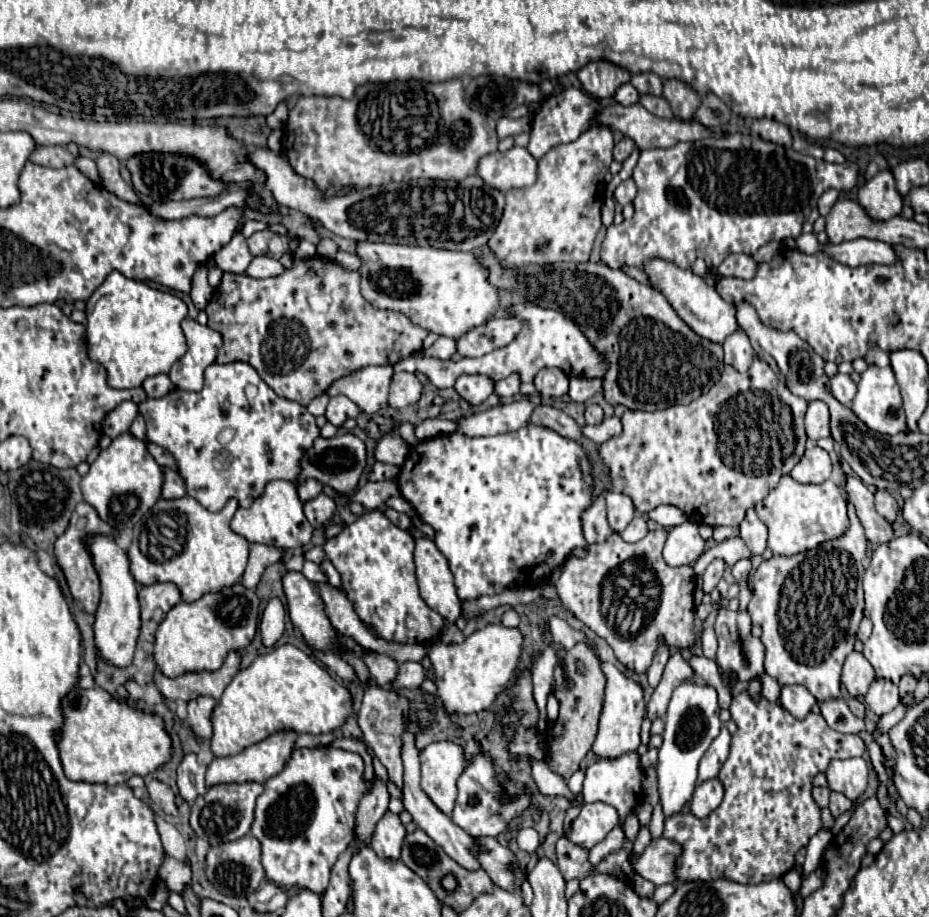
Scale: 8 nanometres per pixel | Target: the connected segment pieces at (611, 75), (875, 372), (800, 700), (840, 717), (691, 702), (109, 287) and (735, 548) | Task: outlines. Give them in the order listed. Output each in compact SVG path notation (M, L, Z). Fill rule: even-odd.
M591 61L577 71L577 77L587 93L593 93L597 99L613 97L617 85L629 83L631 73L611 61Z
M869 365L867 371L861 375L861 381L857 385L857 395L851 401L851 411L873 431L883 435L897 435L905 431L905 413L901 407L901 393L897 379L893 375L893 369L879 369L875 365Z
M785 685L781 689L779 701L783 709L787 709L797 719L803 719L811 711L811 707L817 703L817 699L803 685Z
M843 697L819 701L819 709L821 709L821 715L827 721L827 725L839 733L859 733L865 729L865 721L855 717L849 711Z
M685 681L681 683L671 697L663 733L663 745L659 749L657 759L657 775L659 775L659 793L665 817L679 813L687 799L691 799L697 787L697 765L713 739L719 735L721 719L719 719L719 703L717 691L707 683Z
M113 271L103 281L99 289L89 297L85 307L85 345L91 361L99 363L107 371L107 385L113 389L131 389L141 387L143 381L151 375L167 373L171 365L185 353L185 335L181 333L181 321L187 317L187 305L173 293L153 289L141 281L127 279L123 273Z
M729 537L727 541L717 543L715 547L711 547L709 553L713 553L713 557L723 559L729 567L733 567L741 559L749 559L751 557L751 551L745 547L741 537Z

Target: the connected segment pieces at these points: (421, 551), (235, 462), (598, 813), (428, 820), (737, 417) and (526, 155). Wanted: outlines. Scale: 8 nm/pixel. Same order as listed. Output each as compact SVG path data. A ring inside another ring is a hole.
M415 539L415 565L419 591L425 603L449 621L459 619L461 599L455 593L453 573L445 555L431 539Z
M241 361L227 365L209 365L205 369L205 387L199 393L173 389L161 399L143 401L139 405L139 413L147 423L147 439L165 447L175 457L177 471L185 479L187 493L209 511L221 511L229 499L237 499L241 507L249 507L273 479L297 483L301 475L303 455L319 437L319 427L307 407L279 397L267 383L261 381L257 371L249 363ZM247 385L257 387L255 403L251 407L245 397Z
M593 803L583 805L581 815L573 823L573 831L569 833L569 841L591 849L601 843L615 827L619 827L619 813L611 805Z
M405 733L403 737L405 745L403 745L403 767L405 767L405 783L403 783L403 805L405 809L411 813L413 821L419 825L419 829L423 829L439 847L443 847L443 851L455 859L461 867L469 869L469 871L477 871L481 869L481 863L477 861L477 853L481 851L481 845L475 837L471 837L469 833L465 833L461 827L457 827L447 815L443 815L433 801L429 801L429 797L425 797L425 793L419 787L419 751L415 747L415 739L411 733Z
M757 355L747 373L739 373L731 365L725 367L721 379L701 397L689 405L671 405L663 411L625 411L623 433L601 445L601 455L609 467L613 491L629 495L639 513L649 513L659 505L673 505L685 513L687 519L705 525L739 527L745 511L779 483L783 475L783 441L785 447L797 449L797 441L787 435L805 435L801 425L789 427L785 423L803 423L807 401L793 395Z
M513 145L505 153L489 153L479 159L477 175L487 183L507 193L511 187L527 187L537 179L537 161L525 147Z

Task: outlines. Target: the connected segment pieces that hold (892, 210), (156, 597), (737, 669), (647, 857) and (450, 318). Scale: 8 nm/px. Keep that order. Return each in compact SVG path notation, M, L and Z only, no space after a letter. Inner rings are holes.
M879 171L863 187L859 187L859 203L869 217L885 221L901 213L903 197L897 193L891 171Z
M157 583L149 587L139 587L141 603L141 641L155 641L155 631L167 613L181 601L179 589L171 583Z
M719 609L715 625L713 625L717 639L719 639L719 649L717 649L717 665L727 671L729 675L733 675L737 681L747 683L749 687L749 695L751 699L759 699L761 697L761 675L765 673L763 661L765 661L765 645L761 643L759 637L755 637L751 633L753 623L751 623L751 615L747 609L743 611L729 611L729 609Z
M663 837L653 839L645 851L641 855L631 855L631 867L635 869L635 873L639 873L641 877L653 881L655 885L663 885L663 883L671 883L675 885L675 869L673 869L673 861L677 857L679 849L677 845L673 845L673 841L667 841Z
M357 241L355 255L361 259L361 293L375 307L385 311L403 313L413 325L419 325L431 333L445 335L451 339L461 337L461 333L483 325L497 309L497 289L487 281L485 269L477 265L471 253L453 253L433 247L409 247L409 245L389 245Z

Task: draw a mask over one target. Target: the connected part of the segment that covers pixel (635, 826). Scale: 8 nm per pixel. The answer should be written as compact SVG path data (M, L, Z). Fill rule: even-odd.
M631 811L629 815L627 815L627 819L625 819L625 825L623 825L623 831L625 831L625 837L631 839L631 841L635 841L635 837L637 837L637 831L639 831L639 819L637 819L637 813L635 811Z

